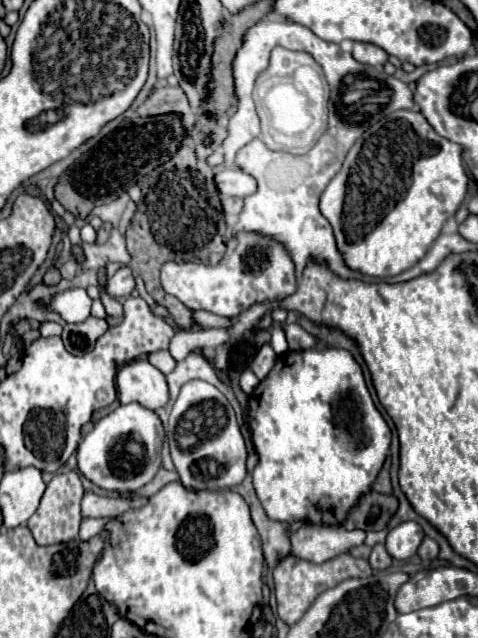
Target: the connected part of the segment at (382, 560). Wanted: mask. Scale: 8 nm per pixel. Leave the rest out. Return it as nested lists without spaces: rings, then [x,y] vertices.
[[[376,544],[376,546],[372,548],[372,554],[370,554],[368,560],[370,560],[370,566],[376,568],[376,570],[384,570],[384,568],[388,568],[388,566],[392,564],[392,558],[390,558],[390,554],[386,552],[384,544]]]

